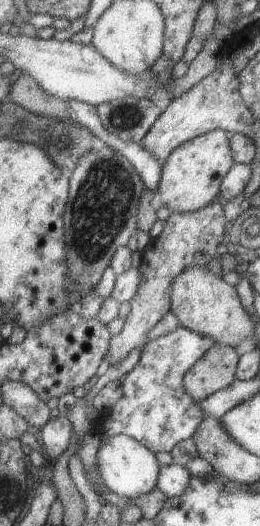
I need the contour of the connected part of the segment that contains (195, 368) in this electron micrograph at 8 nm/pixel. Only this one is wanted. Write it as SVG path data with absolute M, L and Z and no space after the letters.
M214 345L189 368L182 379L185 393L195 402L205 401L235 380L239 356L233 347Z

